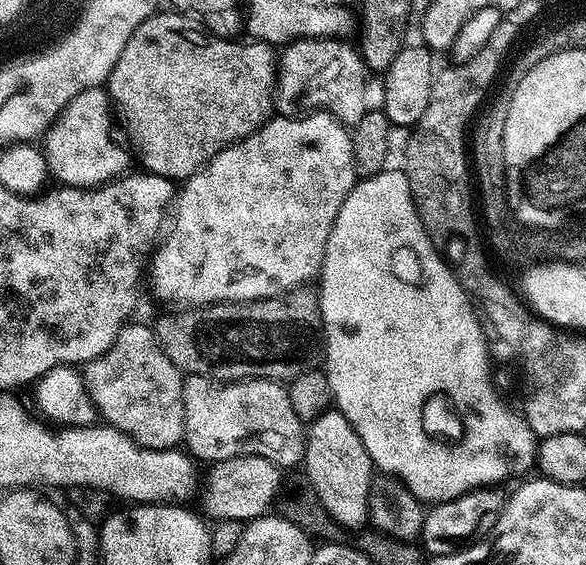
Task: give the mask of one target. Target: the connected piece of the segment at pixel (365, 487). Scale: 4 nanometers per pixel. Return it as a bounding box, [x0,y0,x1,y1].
[304,408,375,532]

